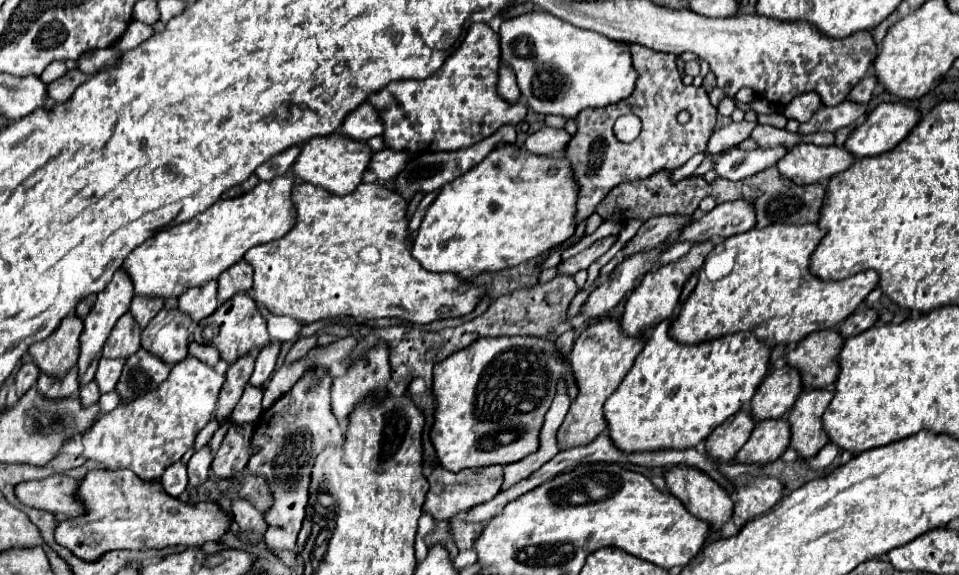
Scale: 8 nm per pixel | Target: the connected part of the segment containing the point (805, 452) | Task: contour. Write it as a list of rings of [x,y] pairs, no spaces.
[[[804,390],[792,410],[784,416],[790,424],[790,446],[798,452],[800,460],[812,458],[826,442],[828,436],[820,426],[820,416],[830,404],[832,390]]]

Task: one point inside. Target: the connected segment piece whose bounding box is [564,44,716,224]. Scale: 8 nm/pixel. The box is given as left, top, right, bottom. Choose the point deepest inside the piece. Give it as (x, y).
(599, 161)

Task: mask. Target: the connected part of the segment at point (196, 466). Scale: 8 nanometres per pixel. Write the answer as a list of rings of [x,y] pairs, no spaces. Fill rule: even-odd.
[[[204,446],[200,452],[194,452],[194,456],[188,462],[188,488],[198,488],[208,480],[210,464],[212,452],[208,450],[208,446]]]

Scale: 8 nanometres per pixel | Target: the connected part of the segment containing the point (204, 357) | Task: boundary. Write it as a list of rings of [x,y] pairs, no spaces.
[[[190,342],[188,352],[190,352],[190,356],[194,356],[194,358],[198,358],[198,360],[206,362],[208,366],[214,366],[214,364],[218,362],[218,358],[220,358],[216,348],[210,348],[210,346],[200,346],[200,344],[196,344],[196,342]]]

